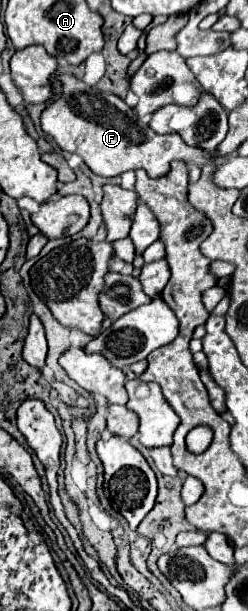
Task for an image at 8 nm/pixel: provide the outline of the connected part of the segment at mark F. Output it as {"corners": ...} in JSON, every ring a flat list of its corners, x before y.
{"corners":[[61,74,61,98,49,102,41,114,41,128,49,134,57,146,65,152,79,154,85,164,99,176,119,176,127,170,143,168,151,178,165,176,173,160,197,162,199,166,209,164,211,154,201,148,187,146,181,136,157,134,147,124,137,120,137,114,125,104,125,100,115,94,99,92,87,86,73,74]]}

